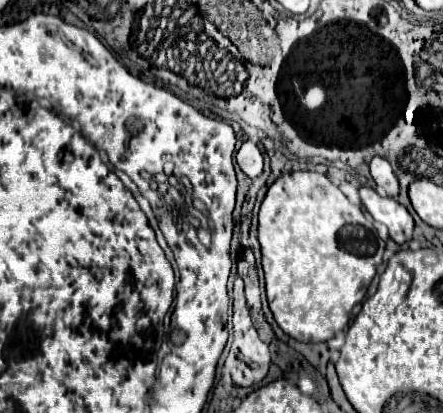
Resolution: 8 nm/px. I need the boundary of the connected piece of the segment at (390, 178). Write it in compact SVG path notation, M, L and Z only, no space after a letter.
M375 156L371 160L371 176L379 186L383 186L387 190L389 196L395 196L399 192L399 182L397 182L397 178L395 178L395 174L385 158Z

